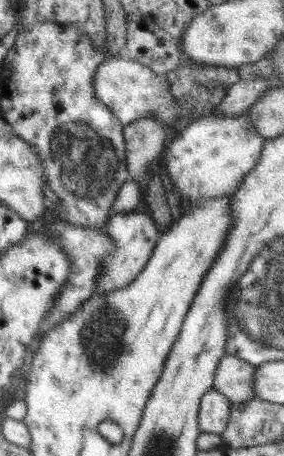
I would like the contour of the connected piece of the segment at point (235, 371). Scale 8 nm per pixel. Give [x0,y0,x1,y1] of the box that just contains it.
[213,354,257,407]

